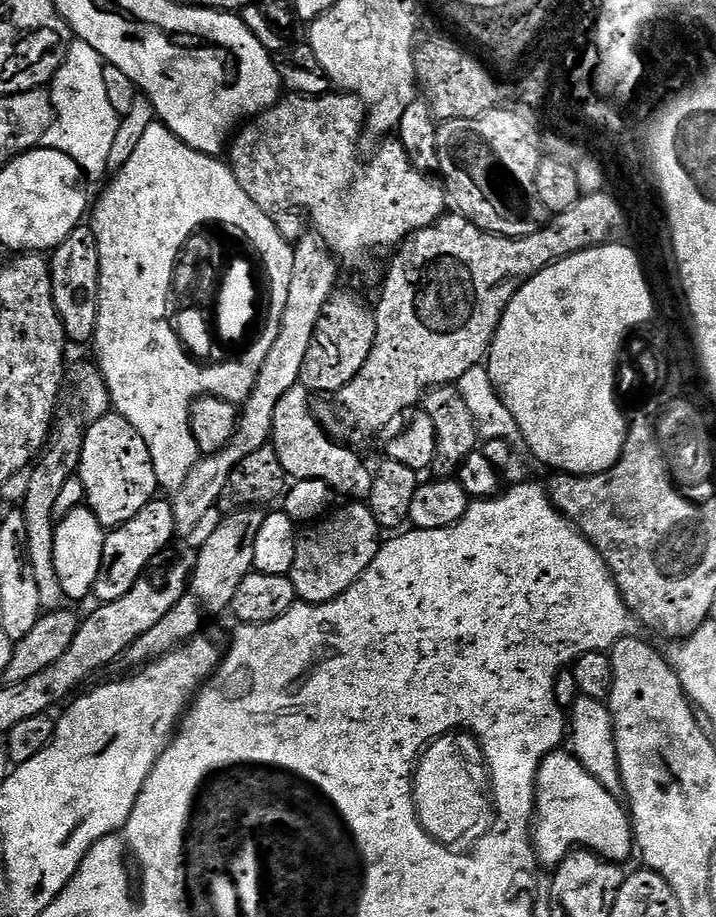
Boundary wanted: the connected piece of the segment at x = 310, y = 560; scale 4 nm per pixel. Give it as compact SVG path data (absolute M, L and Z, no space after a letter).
M344 502L335 512L329 511L323 518L307 525L296 537L296 553L294 566L290 573L294 582L297 597L305 604L325 604L338 598L350 586L354 586L356 579L374 562L382 543L382 529L374 514L364 502Z

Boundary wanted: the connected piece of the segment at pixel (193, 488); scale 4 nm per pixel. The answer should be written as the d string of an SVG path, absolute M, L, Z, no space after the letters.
M308 235L295 245L294 275L290 281L290 295L286 298L286 310L282 310L278 338L274 338L270 346L270 354L266 354L266 362L262 362L256 374L254 390L239 409L240 423L236 426L234 438L218 454L201 458L190 470L186 482L182 482L182 486L171 497L174 522L177 533L181 537L190 535L207 518L208 511L219 505L220 495L226 486L226 478L230 478L234 466L238 466L238 462L242 462L246 454L254 454L254 450L265 447L271 441L274 408L286 390L300 383L302 362L305 361L306 350L309 349L311 339L314 338L319 314L322 313L326 300L338 288L336 257L315 235Z

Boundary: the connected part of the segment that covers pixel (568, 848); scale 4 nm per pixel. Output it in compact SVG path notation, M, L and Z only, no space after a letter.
M557 750L540 764L536 775L536 814L534 817L534 843L536 845L536 859L545 869L555 869L570 853L576 849L595 852L597 856L603 856L613 862L625 862L634 856L634 837L632 834L632 822L625 805L620 804L613 793L604 789L596 778L591 776L573 756L571 751Z

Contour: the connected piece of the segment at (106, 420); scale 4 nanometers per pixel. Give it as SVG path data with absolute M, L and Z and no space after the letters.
M107 414L87 425L78 475L84 487L86 507L106 530L130 522L142 506L158 496L154 462L146 442L142 442L142 434L126 418L115 414Z

